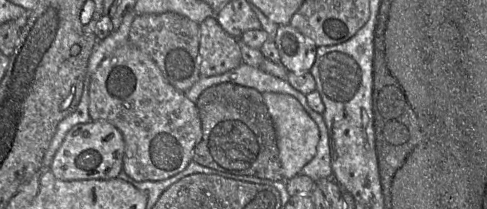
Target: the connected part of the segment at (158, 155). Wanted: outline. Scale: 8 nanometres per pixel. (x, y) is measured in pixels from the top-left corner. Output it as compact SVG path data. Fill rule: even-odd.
M130 42L120 45L98 66L89 86L89 115L93 121L113 124L125 141L123 171L135 181L162 181L193 161L193 150L201 138L201 120L196 103L174 88L152 58Z

